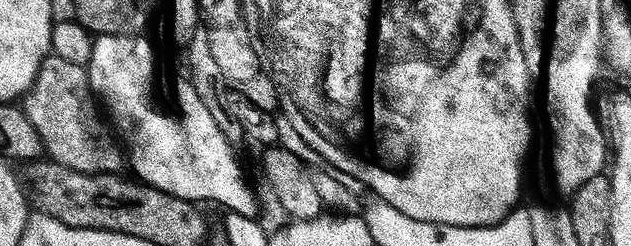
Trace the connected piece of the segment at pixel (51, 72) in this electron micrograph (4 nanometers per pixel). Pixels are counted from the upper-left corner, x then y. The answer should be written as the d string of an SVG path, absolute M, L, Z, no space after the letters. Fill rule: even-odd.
M56 55L50 56L42 66L42 73L33 89L25 95L23 108L27 119L35 123L35 129L45 143L48 160L87 173L120 174L126 168L126 154L122 146L121 149L117 146L117 141L109 130L110 122L103 116L102 106L89 81L86 66L67 63L67 59Z

